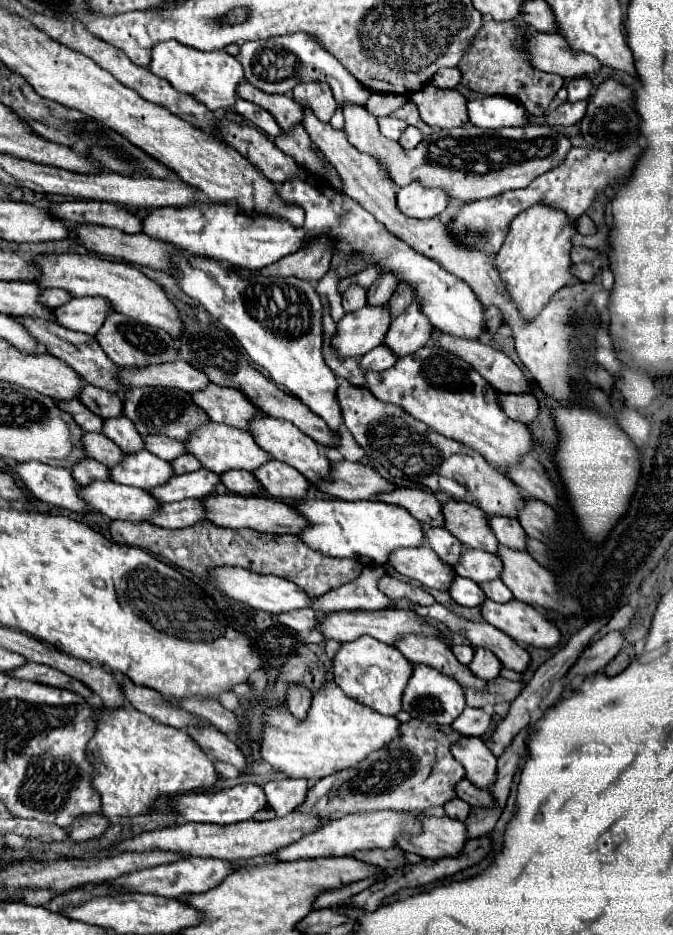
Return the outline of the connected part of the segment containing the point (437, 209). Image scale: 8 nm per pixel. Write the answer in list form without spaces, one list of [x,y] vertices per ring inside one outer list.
[[[412,181],[406,187],[398,189],[398,207],[404,215],[416,219],[428,219],[440,215],[448,203],[450,195],[438,187],[424,187],[418,181]]]

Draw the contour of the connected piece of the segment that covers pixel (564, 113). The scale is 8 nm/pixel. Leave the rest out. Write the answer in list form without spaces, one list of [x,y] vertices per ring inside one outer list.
[[[588,99],[576,101],[576,103],[566,101],[556,111],[550,111],[546,117],[530,115],[530,121],[532,123],[548,123],[548,125],[576,125],[584,117],[586,105],[588,105]]]

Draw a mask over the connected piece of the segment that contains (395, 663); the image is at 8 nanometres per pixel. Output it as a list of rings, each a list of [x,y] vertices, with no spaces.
[[[364,635],[356,641],[342,643],[332,665],[334,681],[348,697],[382,715],[396,715],[402,711],[402,695],[414,671],[414,665],[396,647],[390,647],[386,643],[376,641],[374,637]]]

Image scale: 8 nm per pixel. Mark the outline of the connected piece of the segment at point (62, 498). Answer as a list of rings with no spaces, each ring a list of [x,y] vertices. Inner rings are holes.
[[[20,463],[16,465],[20,481],[32,491],[34,497],[50,505],[74,511],[88,513],[88,503],[80,497],[80,483],[72,479],[72,473],[62,467],[48,467],[44,463]]]

